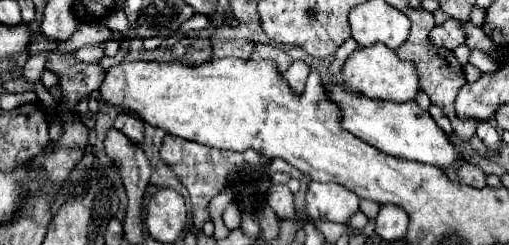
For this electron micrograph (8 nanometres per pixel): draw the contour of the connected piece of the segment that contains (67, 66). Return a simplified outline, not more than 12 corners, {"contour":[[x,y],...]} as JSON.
{"contour":[[37,36],[29,54],[49,54],[45,68],[59,74],[67,110],[79,94],[101,86],[105,70],[59,54],[55,40]]}

